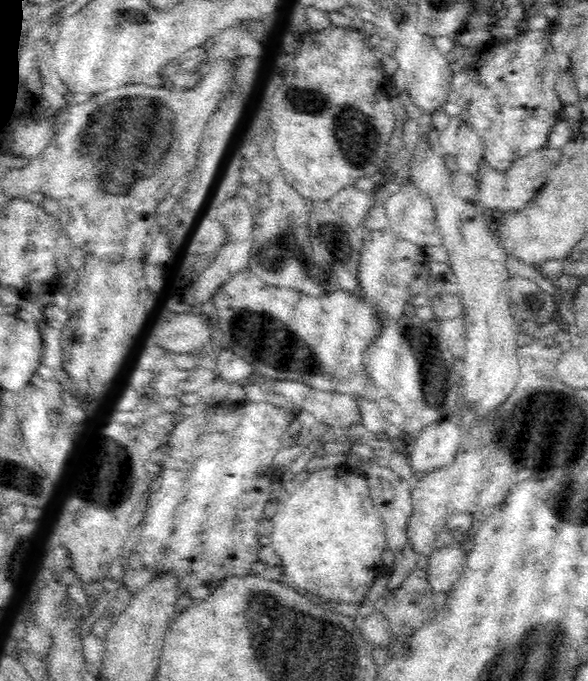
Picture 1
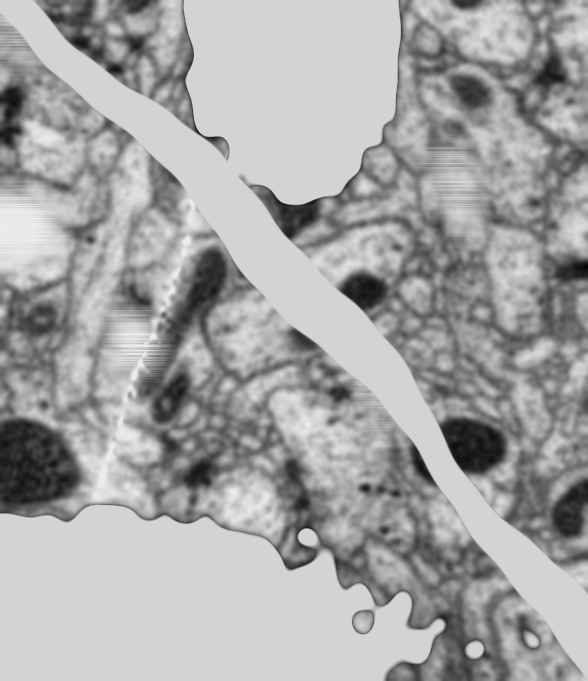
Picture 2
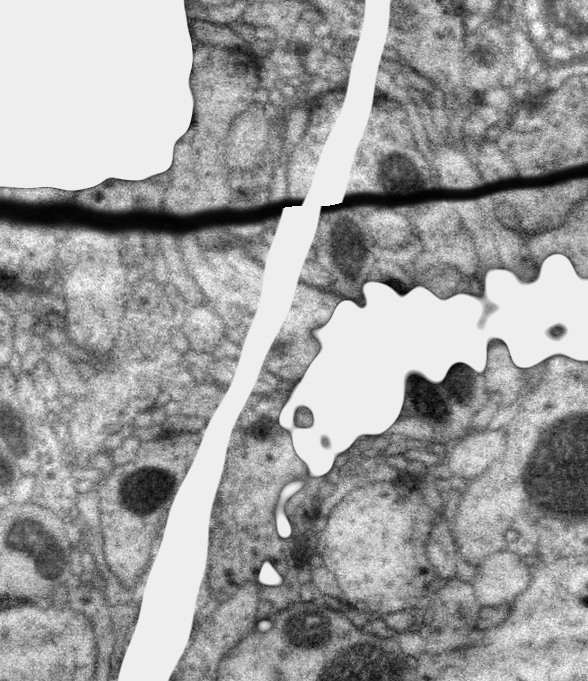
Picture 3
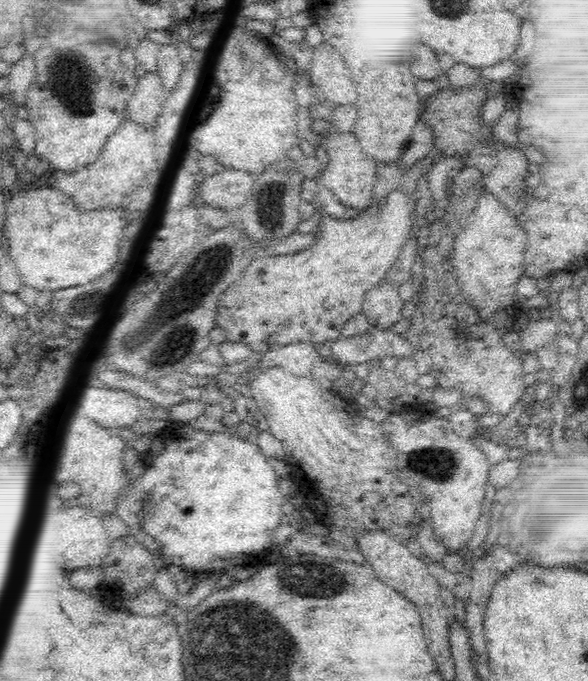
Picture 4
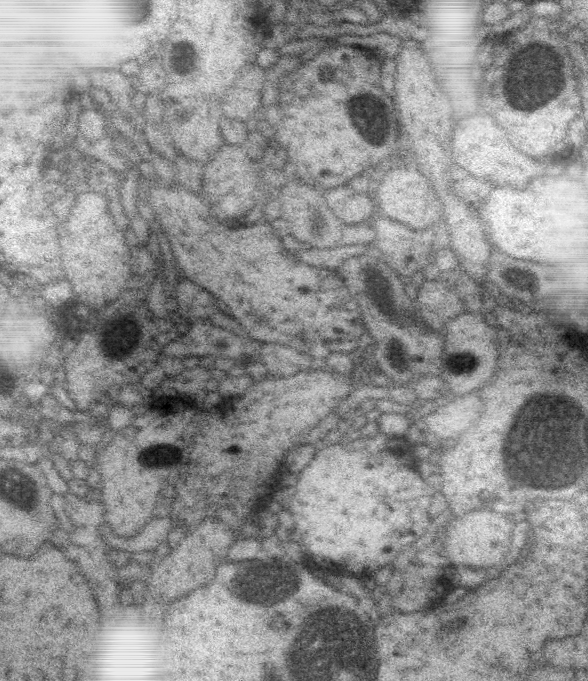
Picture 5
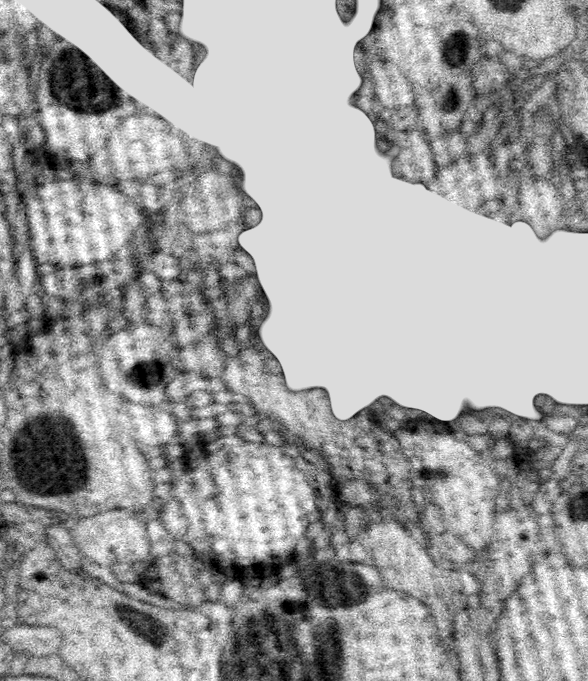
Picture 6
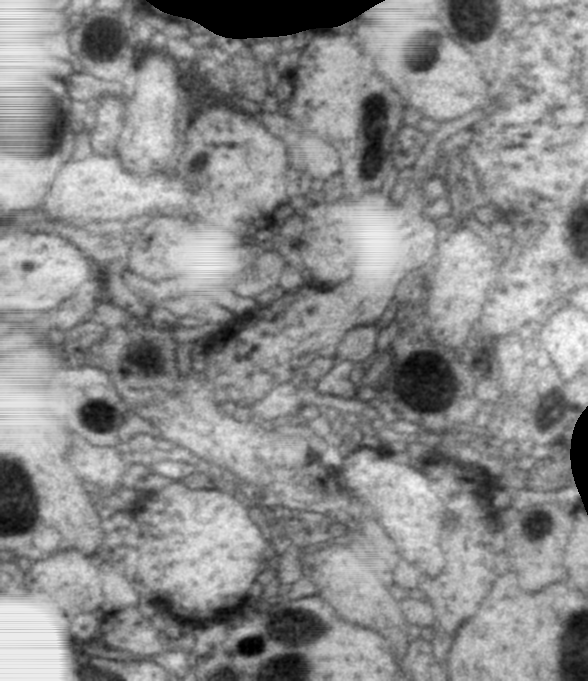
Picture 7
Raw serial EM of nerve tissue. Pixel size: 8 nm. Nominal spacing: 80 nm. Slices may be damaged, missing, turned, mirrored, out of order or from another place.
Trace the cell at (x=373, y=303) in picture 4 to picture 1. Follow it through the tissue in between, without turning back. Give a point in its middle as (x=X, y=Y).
(x=183, y=333)

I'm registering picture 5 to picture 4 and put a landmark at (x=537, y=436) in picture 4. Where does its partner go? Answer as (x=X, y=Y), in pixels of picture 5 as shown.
(x=48, y=437)

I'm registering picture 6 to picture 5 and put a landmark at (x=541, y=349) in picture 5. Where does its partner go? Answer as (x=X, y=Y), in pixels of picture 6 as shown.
(x=59, y=362)

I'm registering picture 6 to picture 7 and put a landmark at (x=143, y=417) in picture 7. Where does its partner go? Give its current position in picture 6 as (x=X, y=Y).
(x=196, y=369)

